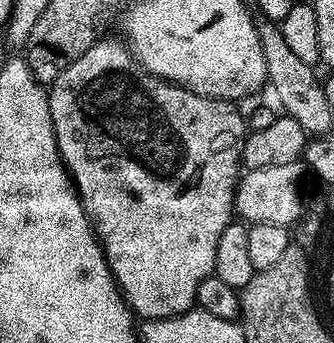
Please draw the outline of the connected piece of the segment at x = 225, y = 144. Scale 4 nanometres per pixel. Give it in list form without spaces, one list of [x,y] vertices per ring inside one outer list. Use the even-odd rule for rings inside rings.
[[[118,38],[117,40],[102,39],[92,43],[91,48],[84,55],[78,55],[49,84],[47,100],[53,121],[53,133],[57,137],[57,149],[61,153],[63,163],[67,166],[67,172],[71,174],[71,182],[75,184],[75,190],[78,191],[79,199],[83,202],[85,213],[103,248],[103,257],[128,307],[143,321],[171,319],[175,315],[183,315],[196,306],[197,285],[201,285],[201,281],[215,274],[217,241],[221,241],[221,233],[225,233],[225,229],[233,222],[233,216],[236,214],[235,188],[241,178],[243,142],[249,128],[245,122],[244,112],[239,112],[234,102],[195,95],[184,87],[178,87],[176,83],[167,83],[164,79],[149,75],[138,66],[132,65],[130,51]]]

